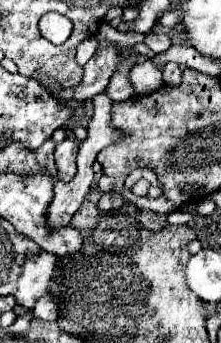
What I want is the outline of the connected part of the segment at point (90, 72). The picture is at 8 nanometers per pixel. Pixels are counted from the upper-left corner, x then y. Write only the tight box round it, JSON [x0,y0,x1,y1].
[34,47,118,101]

